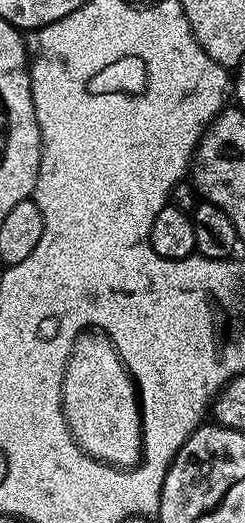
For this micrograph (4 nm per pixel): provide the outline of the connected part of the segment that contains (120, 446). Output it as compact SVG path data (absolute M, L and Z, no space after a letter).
M87 330L82 332L76 338L76 342L70 351L70 357L64 370L62 379L62 413L66 419L66 425L70 427L70 432L74 436L75 442L82 448L83 452L102 461L103 464L112 464L116 468L132 468L142 458L142 410L138 407L138 389L134 386L134 378L130 371L126 369L125 362L118 357L118 351L114 349L114 343L107 336L102 335L97 330Z

